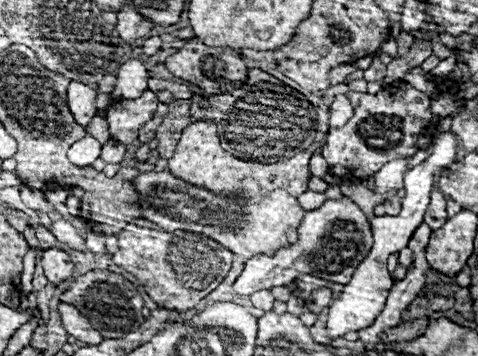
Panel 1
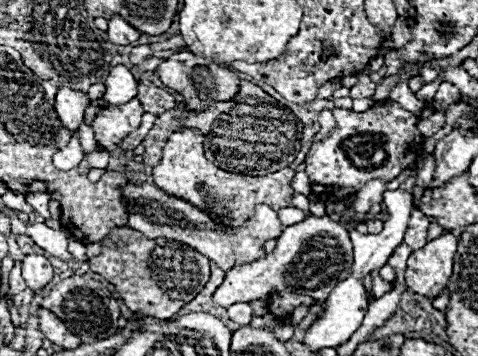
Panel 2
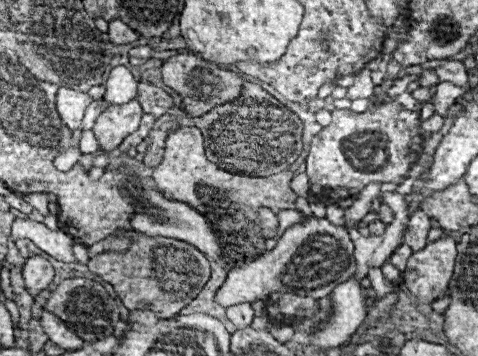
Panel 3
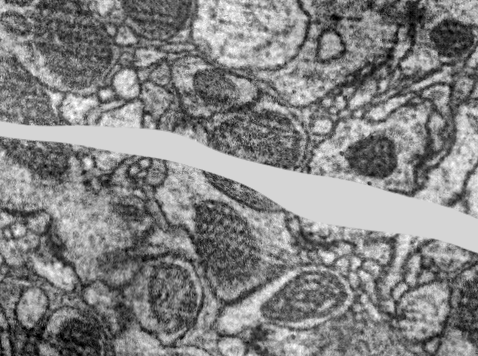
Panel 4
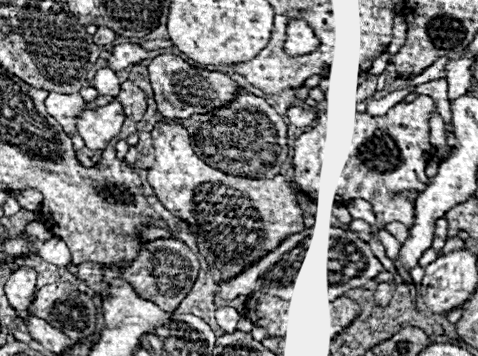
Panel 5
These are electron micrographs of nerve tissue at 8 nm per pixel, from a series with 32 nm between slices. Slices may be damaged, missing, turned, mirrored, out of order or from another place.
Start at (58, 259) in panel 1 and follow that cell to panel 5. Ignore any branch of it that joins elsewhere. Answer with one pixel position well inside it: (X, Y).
(20, 287)

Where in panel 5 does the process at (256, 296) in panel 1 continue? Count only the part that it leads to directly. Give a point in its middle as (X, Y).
(227, 317)

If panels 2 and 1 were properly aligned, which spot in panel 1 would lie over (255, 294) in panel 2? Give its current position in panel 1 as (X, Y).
(277, 281)

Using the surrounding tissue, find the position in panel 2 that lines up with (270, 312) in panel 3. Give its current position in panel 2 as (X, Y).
(270, 312)

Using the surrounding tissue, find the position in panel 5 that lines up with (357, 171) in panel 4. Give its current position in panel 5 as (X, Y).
(364, 169)

